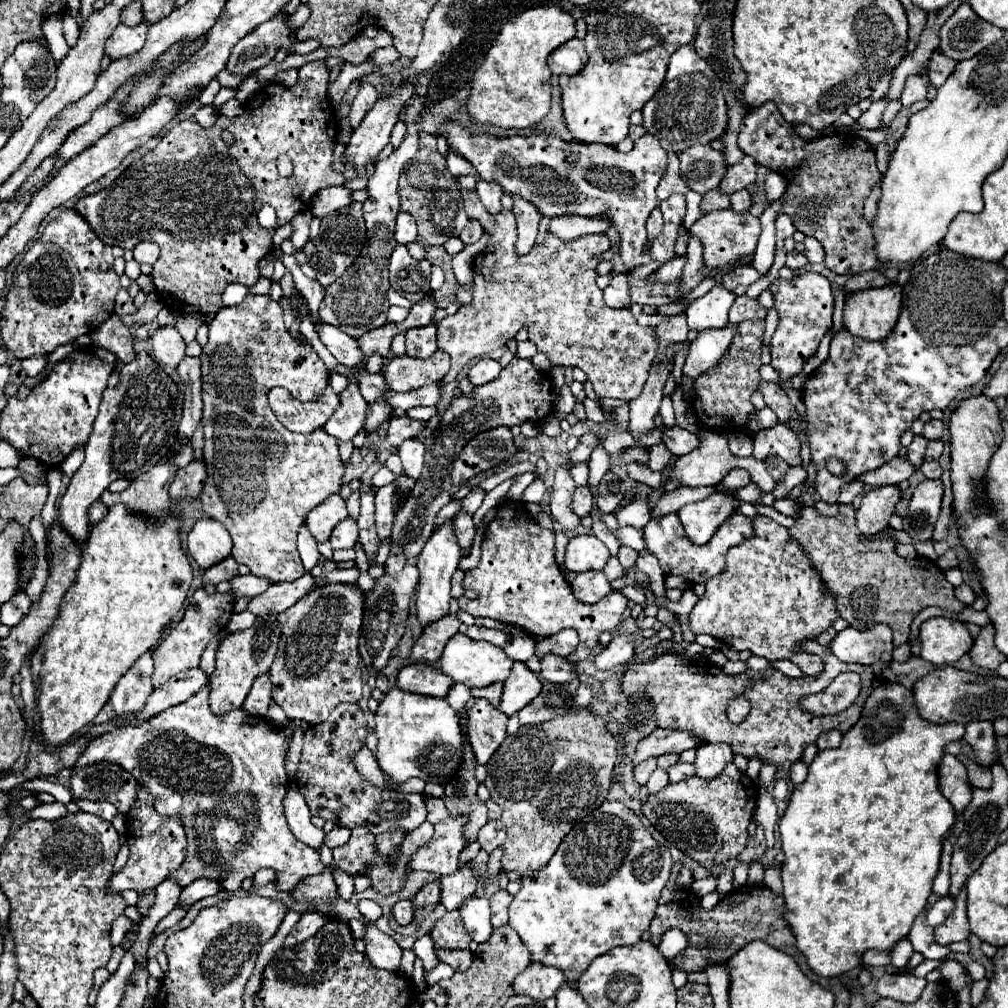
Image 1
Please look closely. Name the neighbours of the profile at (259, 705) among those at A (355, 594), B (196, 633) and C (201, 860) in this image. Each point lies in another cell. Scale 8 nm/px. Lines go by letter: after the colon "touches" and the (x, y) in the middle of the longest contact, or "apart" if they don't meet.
A: touches (271, 687)
B: apart
C: touches (252, 714)

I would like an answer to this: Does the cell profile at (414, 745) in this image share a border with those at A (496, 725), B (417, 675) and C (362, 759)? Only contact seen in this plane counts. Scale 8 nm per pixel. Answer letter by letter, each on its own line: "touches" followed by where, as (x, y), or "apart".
A: touches (464, 731)
B: touches (419, 693)
C: touches (378, 763)

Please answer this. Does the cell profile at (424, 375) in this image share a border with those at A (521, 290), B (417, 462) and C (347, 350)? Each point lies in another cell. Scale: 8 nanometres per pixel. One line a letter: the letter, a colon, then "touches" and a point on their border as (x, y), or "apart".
A: touches (450, 361)
B: apart
C: apart

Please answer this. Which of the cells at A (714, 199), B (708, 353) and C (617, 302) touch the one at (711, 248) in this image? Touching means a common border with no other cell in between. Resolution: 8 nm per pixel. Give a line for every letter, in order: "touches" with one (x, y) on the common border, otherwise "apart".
A: touches (716, 210)
B: apart
C: apart

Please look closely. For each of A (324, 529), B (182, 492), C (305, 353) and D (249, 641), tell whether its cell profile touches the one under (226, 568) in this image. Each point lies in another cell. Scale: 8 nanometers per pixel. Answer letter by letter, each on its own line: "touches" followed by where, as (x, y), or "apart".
A: apart
B: apart
C: touches (235, 559)
D: apart

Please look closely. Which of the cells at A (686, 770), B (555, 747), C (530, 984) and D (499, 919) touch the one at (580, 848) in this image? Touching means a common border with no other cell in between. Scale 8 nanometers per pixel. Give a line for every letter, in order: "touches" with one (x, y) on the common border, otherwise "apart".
A: apart
B: touches (563, 839)
C: touches (552, 967)
D: touches (508, 910)

